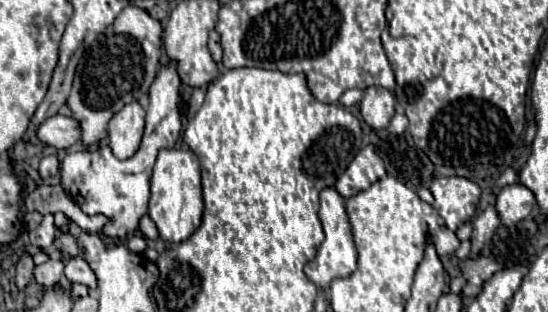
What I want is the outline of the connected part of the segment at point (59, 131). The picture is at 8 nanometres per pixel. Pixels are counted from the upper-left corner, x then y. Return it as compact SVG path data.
M54 115L46 119L38 127L38 139L52 147L72 147L76 141L80 141L82 131L80 125L74 117L64 117L64 115Z

